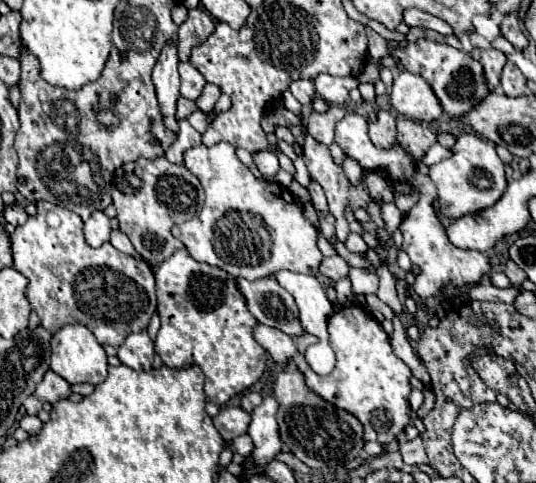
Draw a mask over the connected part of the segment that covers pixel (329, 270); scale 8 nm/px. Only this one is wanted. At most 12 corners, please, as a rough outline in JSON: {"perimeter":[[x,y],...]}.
{"perimeter":[[339,255],[321,261],[321,273],[333,281],[349,275]]}

